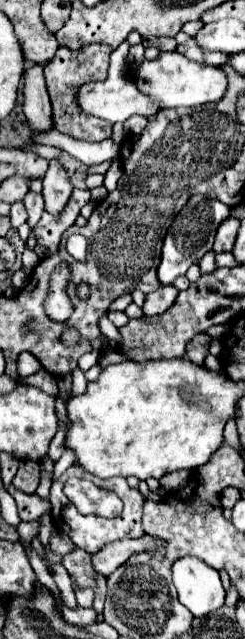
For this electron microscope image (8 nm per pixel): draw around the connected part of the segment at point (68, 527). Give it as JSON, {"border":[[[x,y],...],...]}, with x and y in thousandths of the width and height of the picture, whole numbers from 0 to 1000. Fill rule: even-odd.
{"border":[[[290,728],[233,753],[216,753],[216,759],[208,759],[208,781],[200,781],[200,784],[208,784],[208,790],[216,790],[208,806],[224,806],[224,822],[233,822],[233,828],[257,831],[257,834],[273,834],[273,840],[282,840],[314,856],[331,856],[331,859],[347,859],[347,862],[396,862],[396,859],[412,859],[420,853],[437,853],[437,850],[453,850],[453,847],[478,847],[478,844],[502,844],[502,840],[567,844],[567,840],[592,837],[592,831],[584,831],[584,825],[576,825],[584,778],[576,778],[576,772],[567,772],[559,765],[535,765],[502,746],[396,750],[388,743],[355,740],[355,737],[331,734],[322,728]],[[282,746],[331,746],[331,750],[363,750],[363,753],[404,753],[412,762],[469,768],[469,772],[494,778],[502,790],[510,790],[510,793],[502,793],[502,803],[494,803],[486,809],[469,809],[469,812],[420,812],[420,809],[355,809],[355,806],[331,806],[331,803],[306,797],[306,790],[298,790],[298,787],[265,778],[265,772],[257,772],[257,759],[265,759],[265,753],[273,753]]]}

